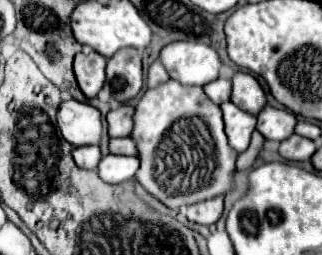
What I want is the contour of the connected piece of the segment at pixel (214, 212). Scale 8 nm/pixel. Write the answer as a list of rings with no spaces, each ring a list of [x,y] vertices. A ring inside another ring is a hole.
[[[215,196],[215,198],[209,198],[209,200],[187,206],[187,218],[191,222],[207,224],[207,226],[217,222],[221,212],[223,212],[223,196]]]

